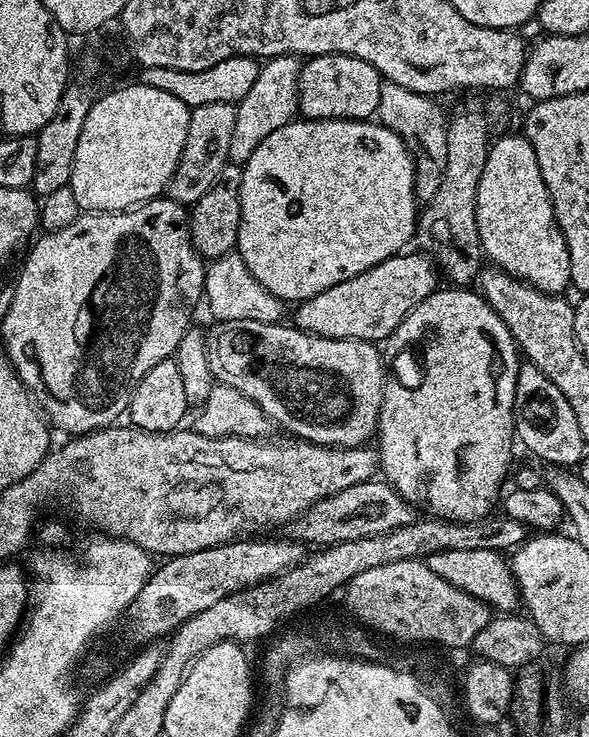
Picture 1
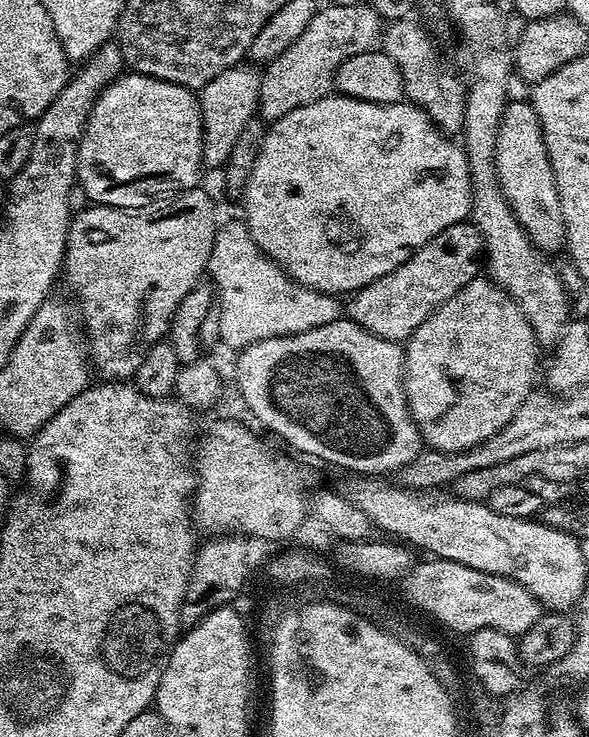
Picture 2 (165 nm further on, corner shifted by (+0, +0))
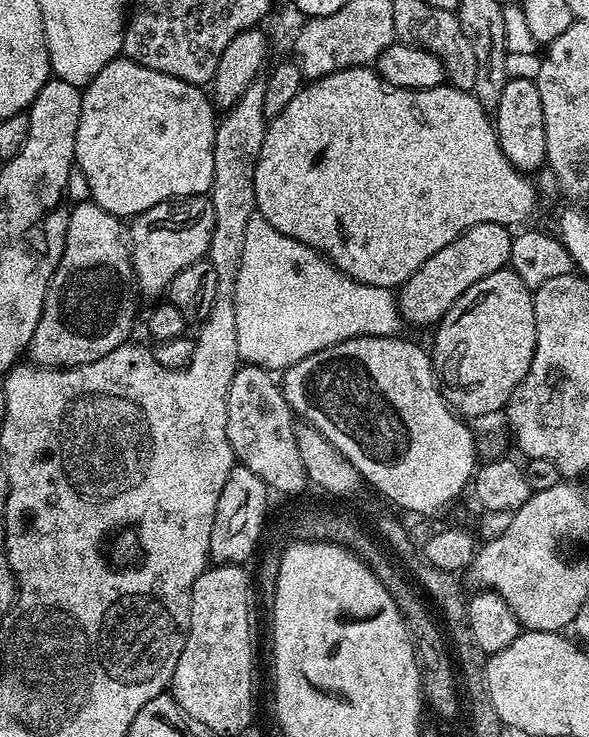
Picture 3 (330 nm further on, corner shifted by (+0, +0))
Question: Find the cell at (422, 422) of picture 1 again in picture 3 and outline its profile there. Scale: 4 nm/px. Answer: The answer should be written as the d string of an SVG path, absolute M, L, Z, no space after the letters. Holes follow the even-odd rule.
M510 267L498 270L494 274L486 274L435 325L436 337L432 340L430 355L432 366L436 370L436 379L443 391L449 408L461 417L488 416L491 412L507 409L508 400L514 390L526 378L530 370L530 362L536 349L536 323L534 322L533 289L513 272Z

